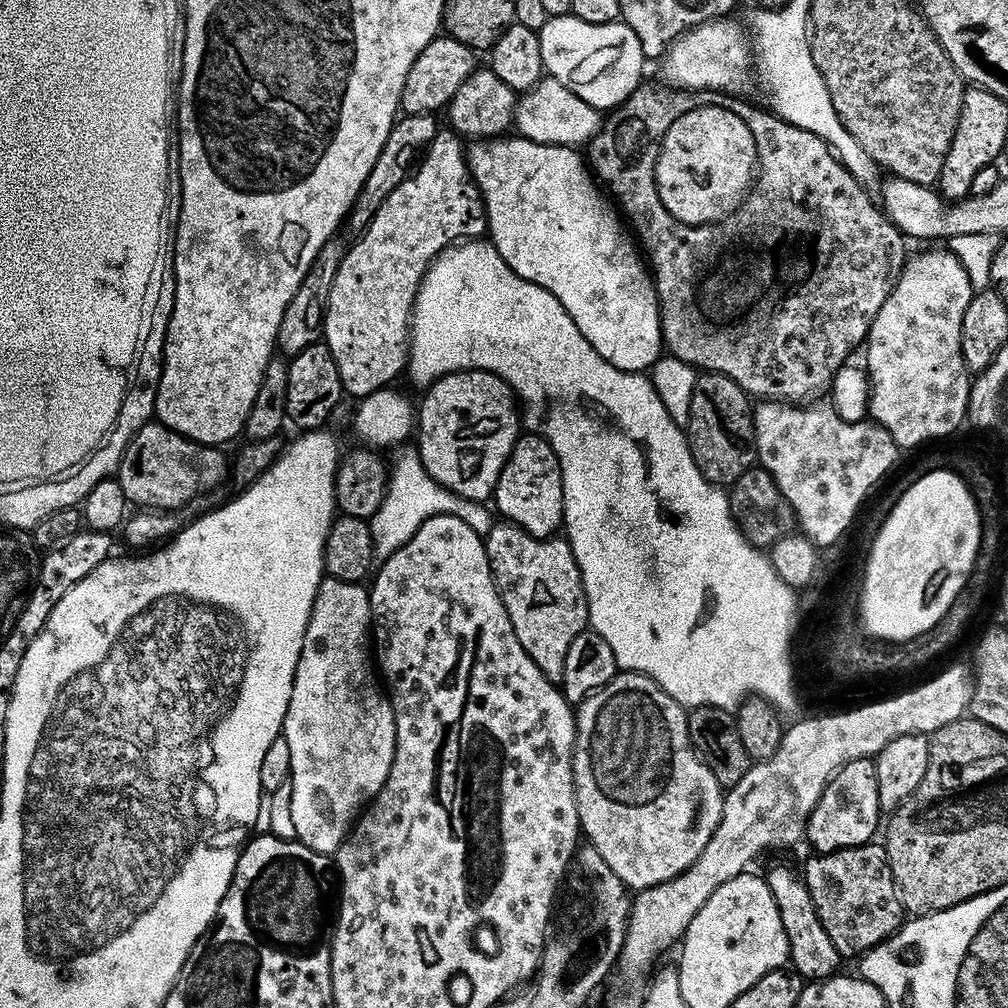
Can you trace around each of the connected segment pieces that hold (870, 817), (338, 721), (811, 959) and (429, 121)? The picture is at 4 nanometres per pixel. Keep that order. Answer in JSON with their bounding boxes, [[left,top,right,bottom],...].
[[806,759,881,853],[282,578,394,854],[766,864,841,982],[346,112,438,234]]

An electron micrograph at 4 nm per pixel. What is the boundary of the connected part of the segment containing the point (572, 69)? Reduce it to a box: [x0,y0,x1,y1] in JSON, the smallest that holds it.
[539,14,646,110]

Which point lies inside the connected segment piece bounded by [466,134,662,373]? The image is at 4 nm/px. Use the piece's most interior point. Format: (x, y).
(545, 216)

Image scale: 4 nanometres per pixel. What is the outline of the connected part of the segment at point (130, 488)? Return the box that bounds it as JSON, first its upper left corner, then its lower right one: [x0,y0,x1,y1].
[115,422,230,512]

